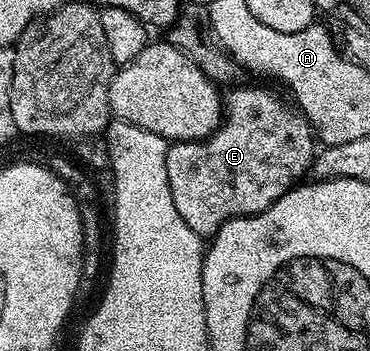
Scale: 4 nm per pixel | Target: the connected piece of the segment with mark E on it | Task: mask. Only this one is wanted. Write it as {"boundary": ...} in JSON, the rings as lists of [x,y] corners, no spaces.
{"boundary":[[[253,84],[247,85],[246,88],[237,87],[233,86],[228,89],[227,95],[223,100],[221,127],[212,136],[208,136],[205,140],[178,140],[170,143],[169,149],[167,150],[167,182],[171,186],[171,202],[175,202],[175,210],[179,210],[179,218],[183,218],[183,222],[187,222],[187,226],[191,226],[191,230],[195,230],[195,234],[199,234],[202,238],[216,236],[219,229],[228,220],[234,220],[240,216],[254,216],[263,210],[267,210],[276,200],[283,198],[283,194],[291,191],[298,181],[302,179],[300,176],[304,172],[308,173],[313,167],[315,133],[309,127],[309,121],[301,115],[300,111],[288,99],[286,99],[287,101],[280,100],[269,88],[256,88]]]}

